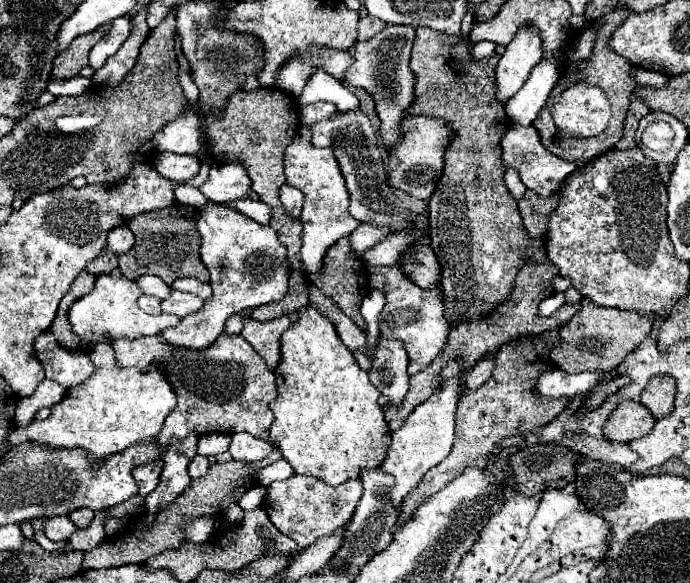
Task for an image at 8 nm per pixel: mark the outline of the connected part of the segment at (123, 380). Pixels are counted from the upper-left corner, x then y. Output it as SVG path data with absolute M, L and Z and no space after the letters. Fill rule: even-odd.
M98 342L88 356L94 364L92 376L70 388L64 398L52 406L52 414L46 420L32 420L26 428L10 432L10 446L32 440L50 448L84 448L90 460L98 462L162 430L164 420L178 404L164 370L158 364L150 364L148 370L124 368L116 362L116 352L108 342Z

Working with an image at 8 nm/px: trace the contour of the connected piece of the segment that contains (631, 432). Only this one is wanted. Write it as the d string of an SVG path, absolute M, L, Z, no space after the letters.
M622 400L604 424L604 436L612 442L630 442L638 436L646 436L654 428L652 412L636 400Z

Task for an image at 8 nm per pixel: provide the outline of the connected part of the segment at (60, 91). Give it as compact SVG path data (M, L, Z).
M74 76L74 78L68 78L68 80L62 80L62 82L56 82L56 80L50 80L46 90L54 96L78 96L82 92L86 92L88 88L92 86L92 80L86 80L82 76Z

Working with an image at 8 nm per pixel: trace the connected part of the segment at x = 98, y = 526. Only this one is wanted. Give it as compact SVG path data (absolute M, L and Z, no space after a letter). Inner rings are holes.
M94 518L88 528L76 530L70 536L70 550L82 550L82 552L86 552L86 550L96 548L96 544L100 540L104 540L104 522Z

